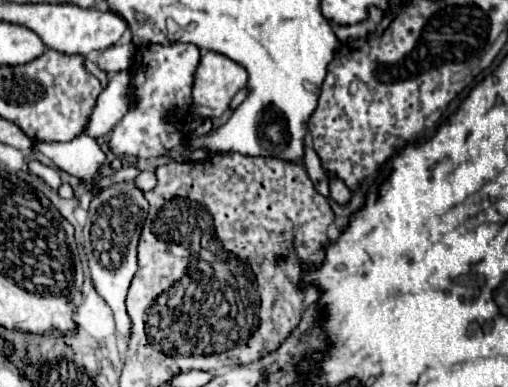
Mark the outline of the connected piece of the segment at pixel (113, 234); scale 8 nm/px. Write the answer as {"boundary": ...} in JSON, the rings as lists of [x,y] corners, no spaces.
{"boundary":[[[118,182],[102,188],[90,202],[88,220],[84,226],[84,250],[90,264],[90,274],[96,292],[110,306],[116,332],[124,342],[130,342],[130,316],[126,312],[126,294],[130,282],[138,270],[138,242],[142,234],[142,226],[146,222],[150,204],[144,192],[134,182]]]}

